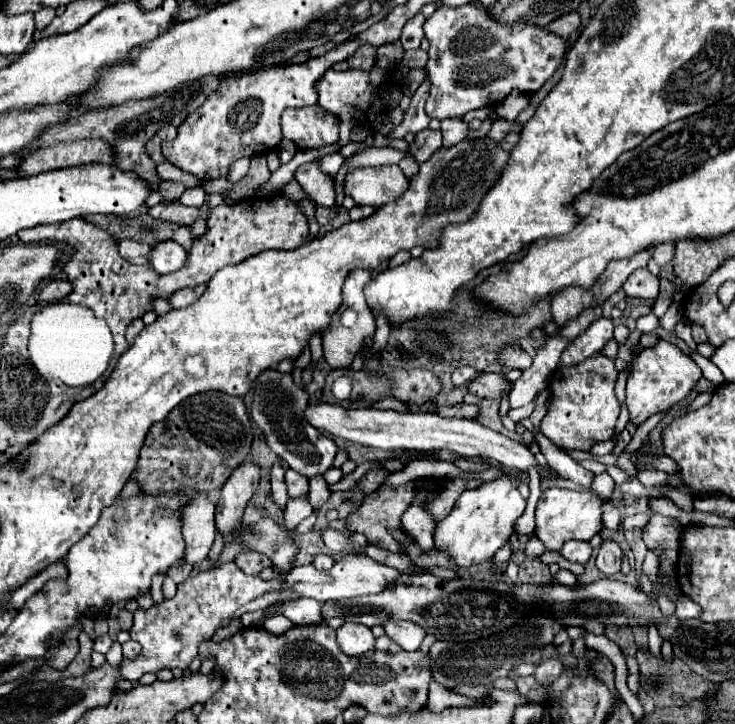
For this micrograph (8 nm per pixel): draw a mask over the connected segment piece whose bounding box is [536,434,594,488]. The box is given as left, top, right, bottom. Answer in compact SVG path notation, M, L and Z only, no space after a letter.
M542 434L536 436L536 442L540 446L540 452L546 456L548 466L552 466L562 478L572 480L572 482L576 482L580 486L586 486L586 488L592 486L594 474L590 470L582 468L570 454L562 452L558 446L550 444L550 440L546 440L546 436L542 436Z

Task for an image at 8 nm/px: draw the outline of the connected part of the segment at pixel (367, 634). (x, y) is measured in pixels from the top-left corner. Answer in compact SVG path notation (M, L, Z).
M346 622L336 632L338 632L338 646L348 656L362 656L362 654L374 650L376 638L374 638L372 630L364 624Z

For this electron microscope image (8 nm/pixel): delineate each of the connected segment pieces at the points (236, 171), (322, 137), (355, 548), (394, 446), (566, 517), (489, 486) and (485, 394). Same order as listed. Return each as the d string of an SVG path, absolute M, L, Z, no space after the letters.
M240 158L236 160L230 170L228 170L228 182L238 182L248 174L248 166L250 166L250 158Z
M318 104L288 108L282 114L282 134L300 150L336 144L340 138L338 124L340 120L324 108L318 108Z
M334 528L322 530L322 540L334 552L358 552L358 554L360 554L360 548L366 546L368 542L364 534L356 533L352 536L344 536L340 530L334 530Z
M318 404L306 410L306 420L314 424L322 432L330 432L334 438L340 438L350 444L364 444L372 448L382 448L386 452L394 452L400 448L414 448L414 450L450 450L464 458L484 456L494 460L498 466L508 470L522 470L528 472L532 466L542 472L540 464L536 462L534 454L524 442L516 442L504 434L498 434L476 420L466 418L440 418L436 414L424 412L398 412L398 410L376 410L376 408L358 408L348 410L338 404Z
M548 488L542 492L536 504L536 530L534 536L548 550L560 550L566 540L590 540L594 534L602 530L602 502L596 494L582 490L566 490L566 488Z
M506 476L484 482L474 490L464 490L450 516L440 520L434 532L436 548L446 552L458 566L480 564L492 558L496 550L508 542L508 538L514 534L512 526L522 516L524 508L526 500L520 496L518 484Z
M482 374L468 384L468 392L478 398L502 398L510 392L510 388L512 384L500 374Z

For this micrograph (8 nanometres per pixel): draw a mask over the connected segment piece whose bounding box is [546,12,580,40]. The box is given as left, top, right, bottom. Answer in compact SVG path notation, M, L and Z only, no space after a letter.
M570 12L570 16L562 16L562 20L554 20L554 24L550 24L550 26L546 26L546 28L550 28L550 34L568 40L570 34L572 34L578 26L580 26L580 14Z

